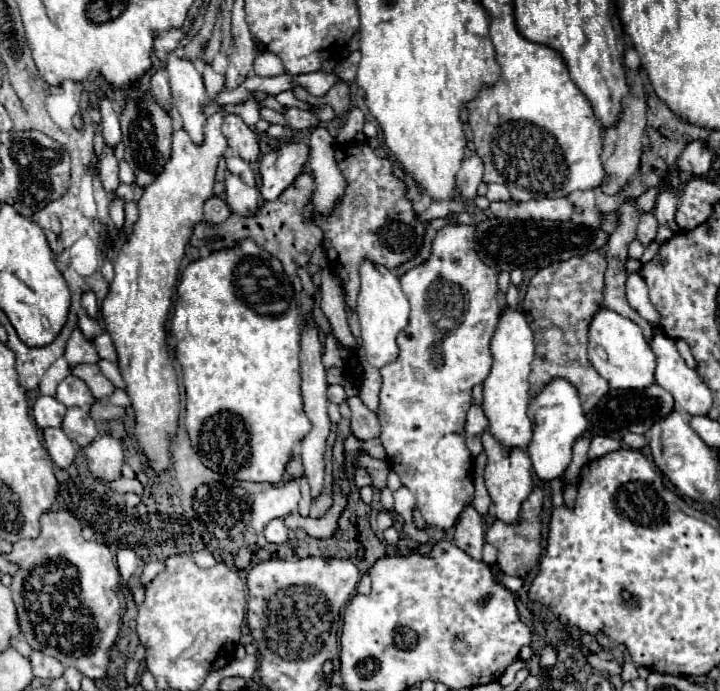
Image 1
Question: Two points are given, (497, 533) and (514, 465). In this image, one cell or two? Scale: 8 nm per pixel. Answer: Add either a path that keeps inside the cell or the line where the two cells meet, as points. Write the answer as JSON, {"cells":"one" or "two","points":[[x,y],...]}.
{"cells":"two","points":[[492,520],[501,520],[506,524],[519,524],[523,503],[537,485]]}

